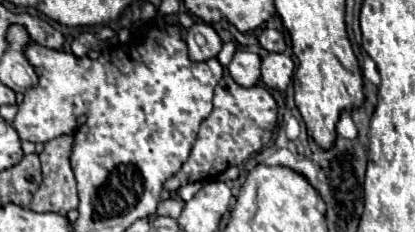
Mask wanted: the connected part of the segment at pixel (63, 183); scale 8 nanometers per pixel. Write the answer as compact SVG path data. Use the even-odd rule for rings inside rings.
M58 136L44 144L40 154L42 162L42 186L34 194L30 210L34 212L56 212L66 216L70 210L76 210L76 182L70 168L70 150L72 136Z

